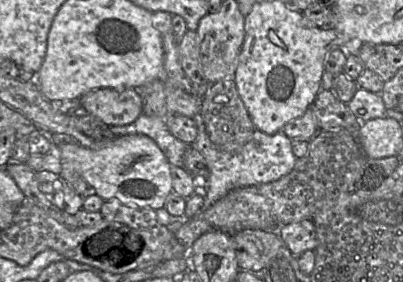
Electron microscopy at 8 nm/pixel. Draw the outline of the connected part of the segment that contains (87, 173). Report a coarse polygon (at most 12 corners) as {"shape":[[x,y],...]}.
{"shape":[[145,135],[57,146],[104,201],[158,210],[171,165]]}

